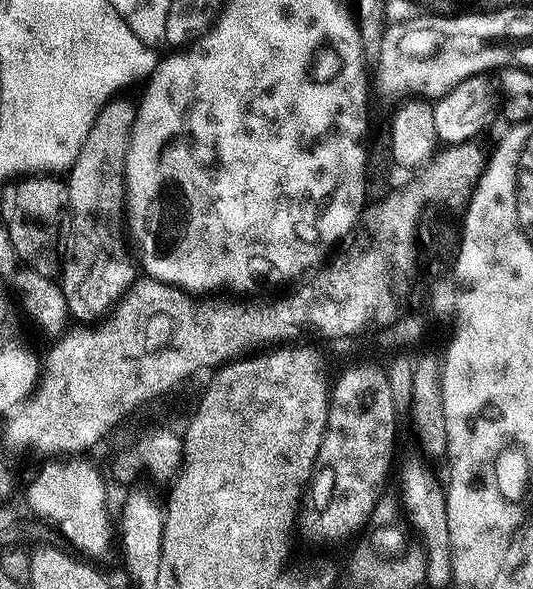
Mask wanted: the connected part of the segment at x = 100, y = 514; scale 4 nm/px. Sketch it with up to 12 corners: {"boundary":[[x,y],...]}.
{"boundary":[[87,457],[32,478],[26,503],[78,549],[110,539],[106,489]]}

